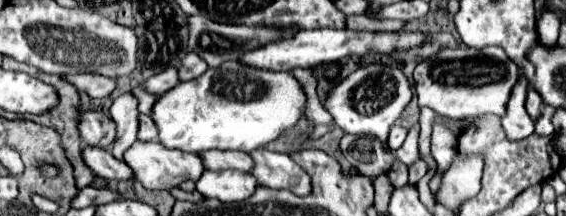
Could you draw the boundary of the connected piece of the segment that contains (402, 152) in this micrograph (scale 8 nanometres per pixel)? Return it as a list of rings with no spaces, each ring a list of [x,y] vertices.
[[[416,122],[413,127],[409,129],[407,139],[405,143],[395,151],[395,155],[405,163],[405,165],[411,165],[415,159],[417,159],[417,153],[419,153],[419,147],[417,147],[417,139],[419,139],[420,124]]]

